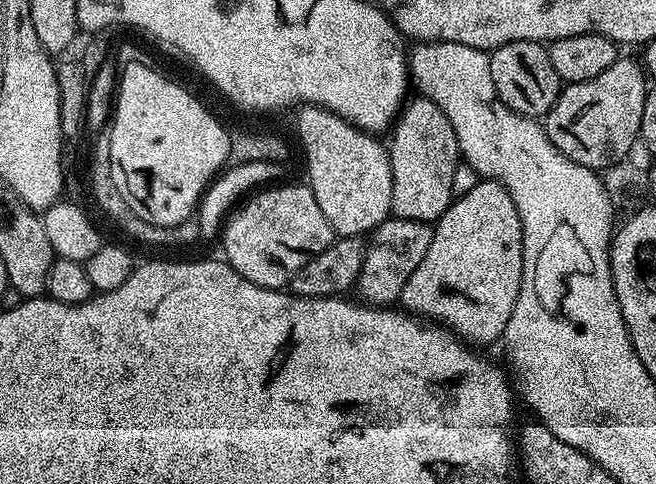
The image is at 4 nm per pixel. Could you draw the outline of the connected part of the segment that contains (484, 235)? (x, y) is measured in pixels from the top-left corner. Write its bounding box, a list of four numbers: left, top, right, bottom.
[399,179,524,345]

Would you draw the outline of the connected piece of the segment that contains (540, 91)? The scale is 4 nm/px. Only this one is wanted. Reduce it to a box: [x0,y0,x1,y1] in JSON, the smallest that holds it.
[489,40,562,118]

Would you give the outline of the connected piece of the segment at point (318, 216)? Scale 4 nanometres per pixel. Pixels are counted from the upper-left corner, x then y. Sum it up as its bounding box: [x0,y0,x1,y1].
[222,183,334,290]

